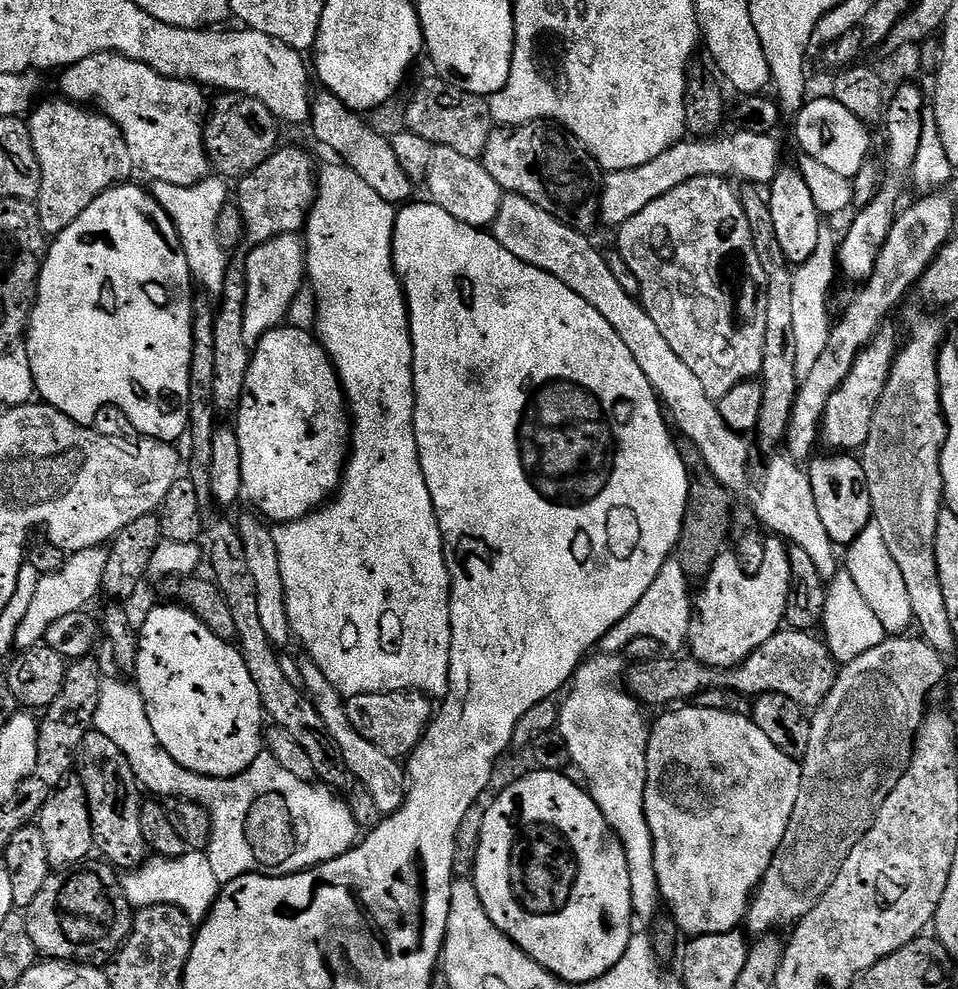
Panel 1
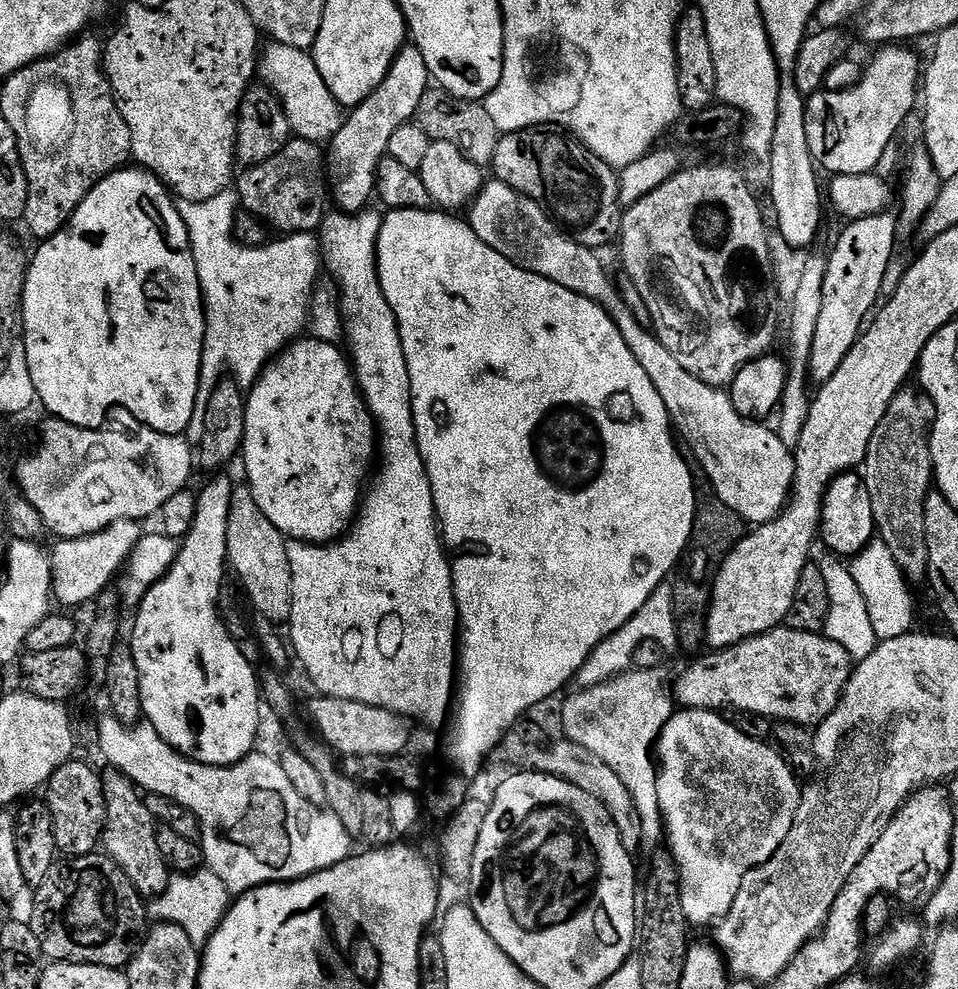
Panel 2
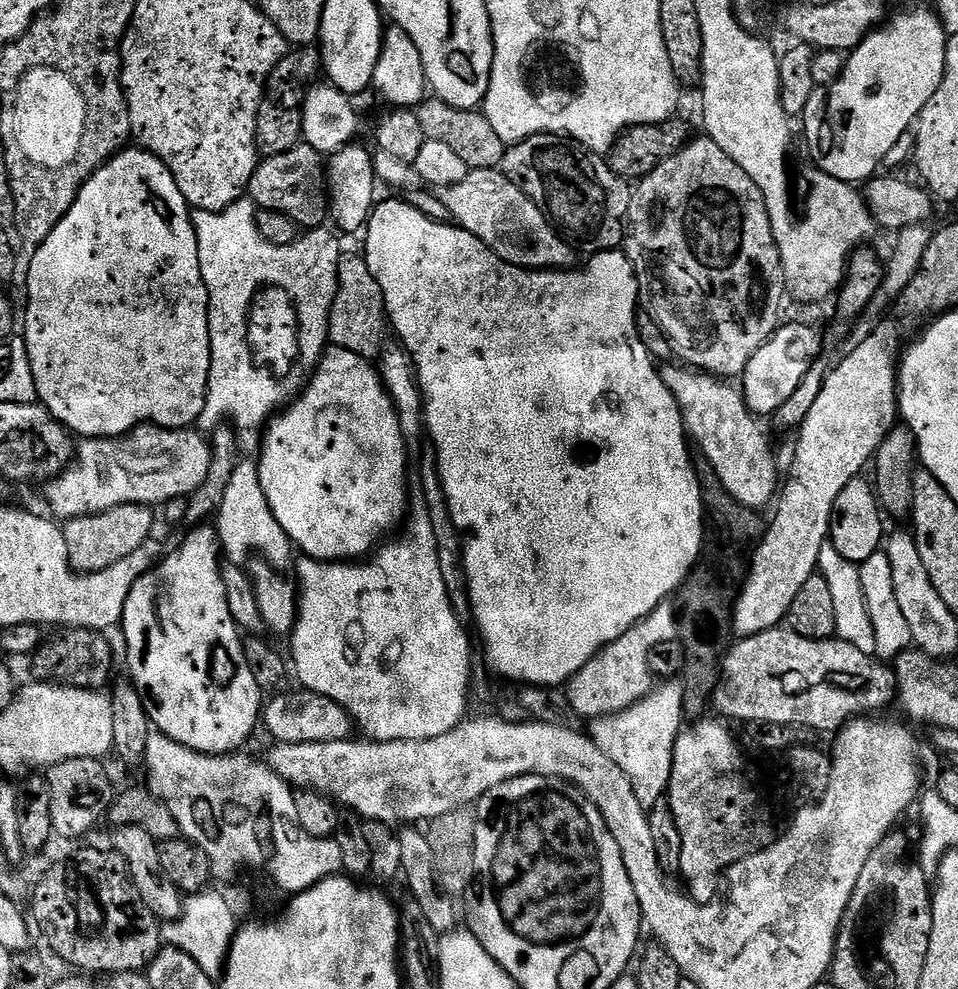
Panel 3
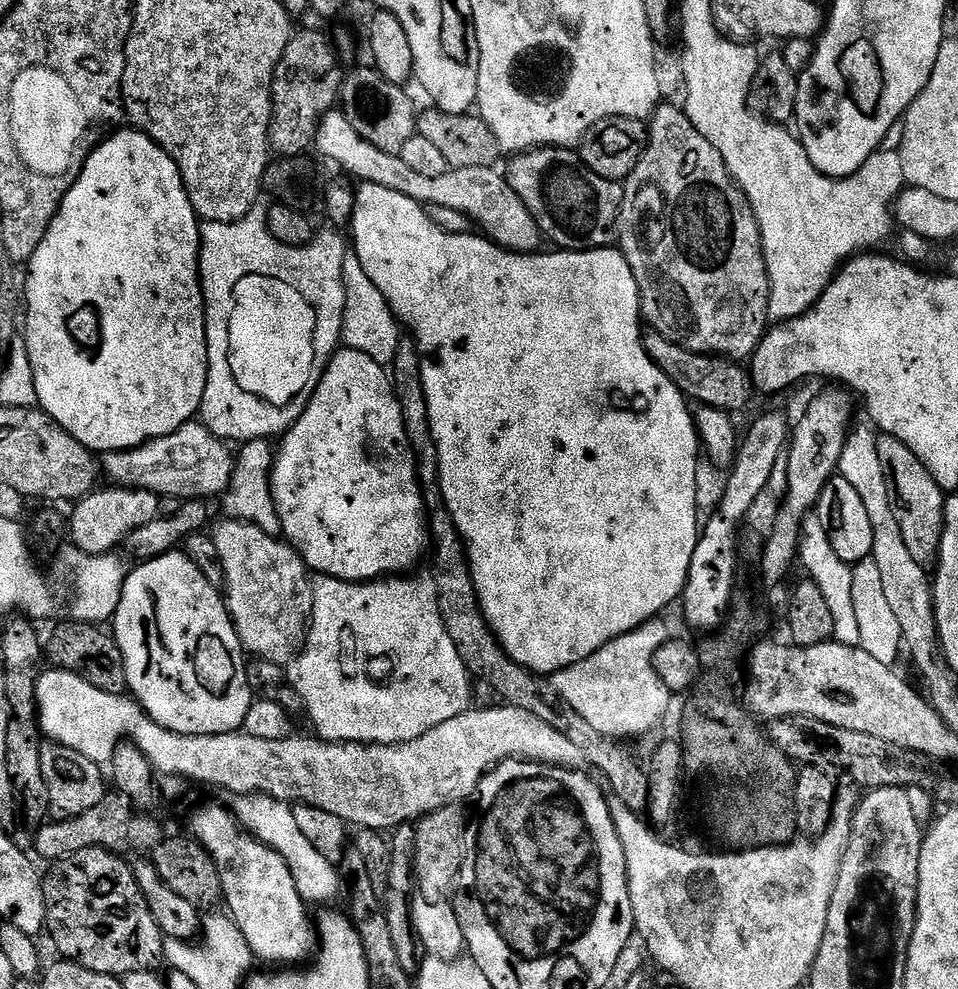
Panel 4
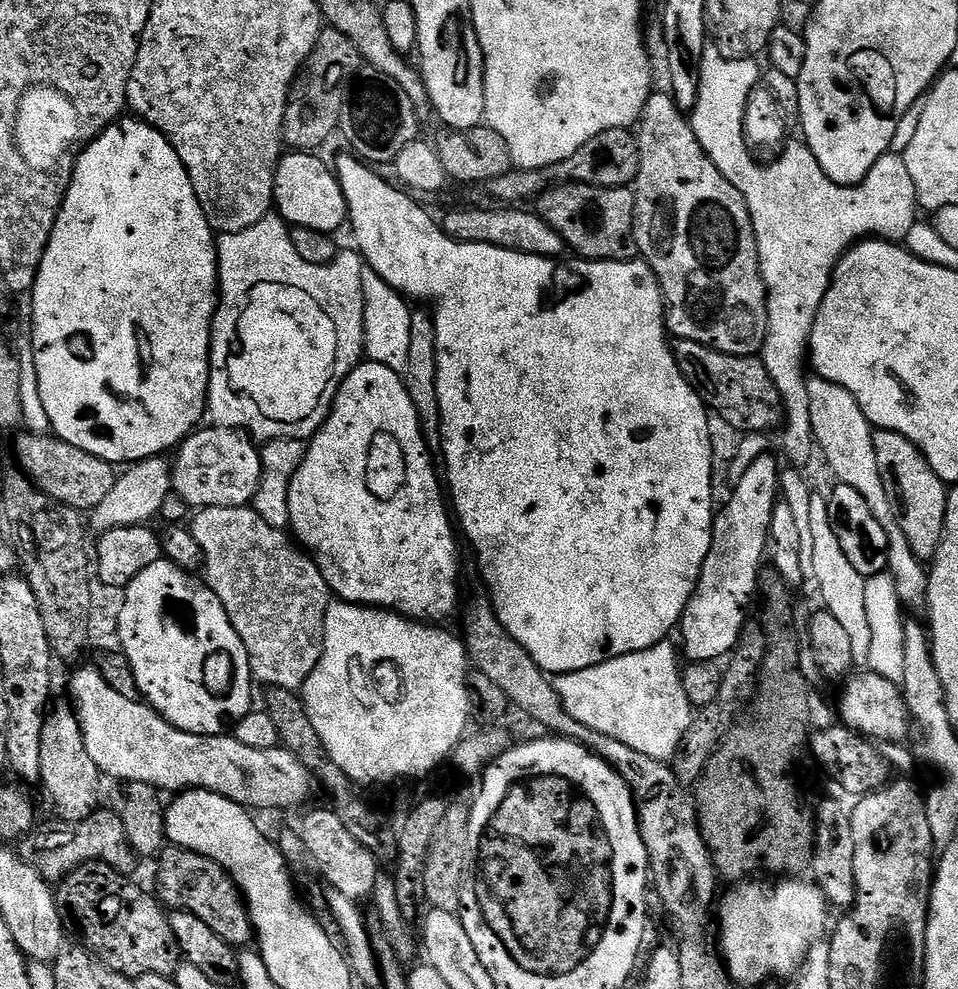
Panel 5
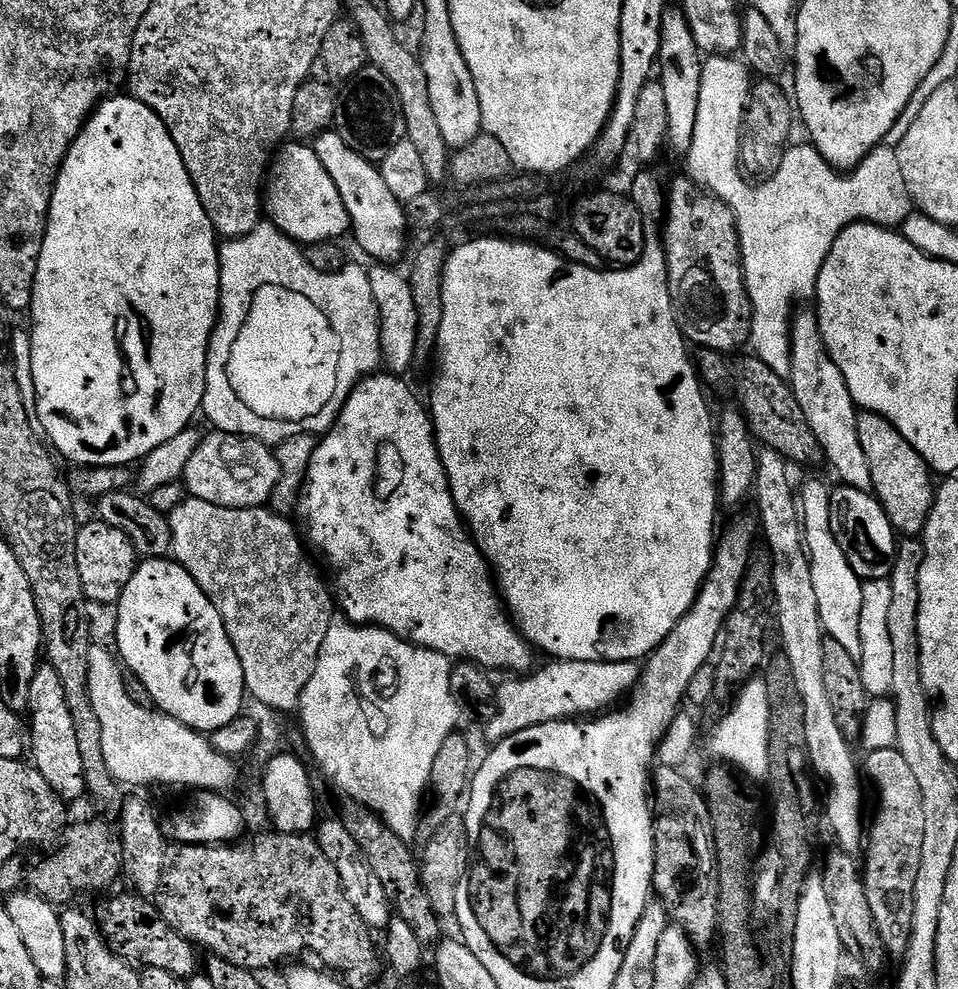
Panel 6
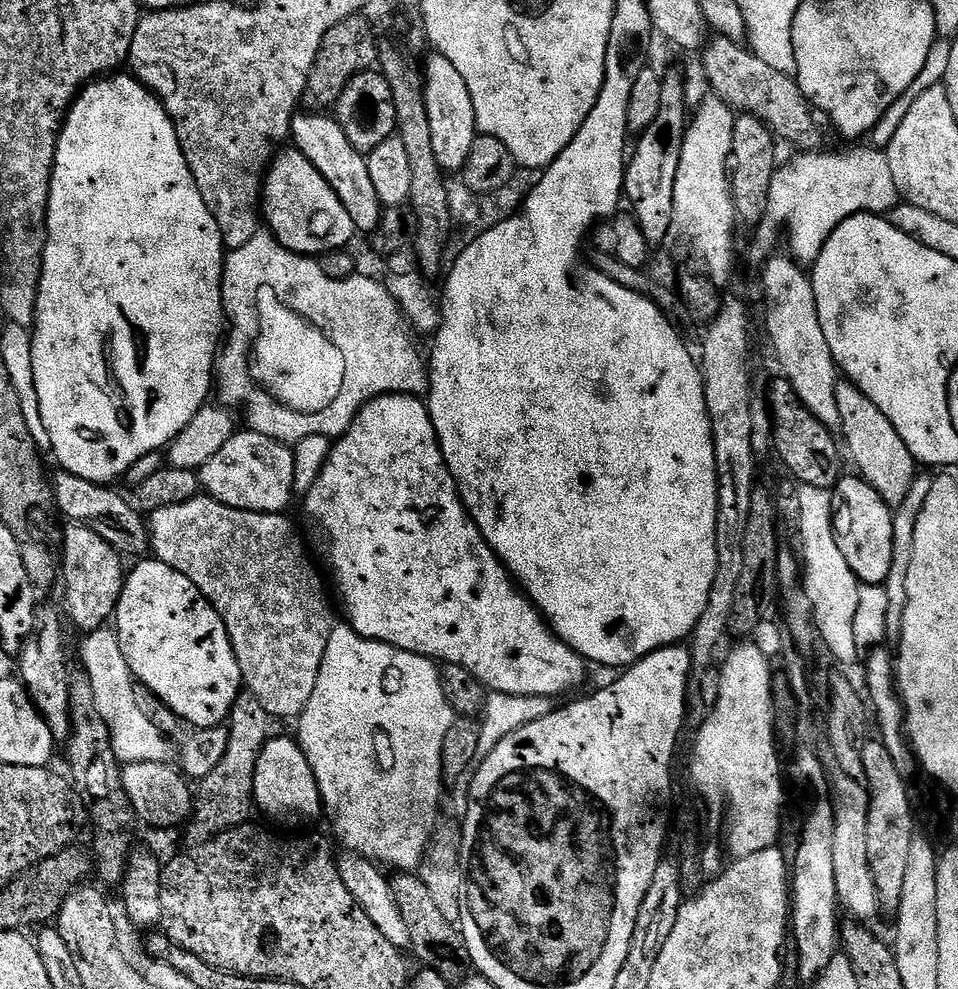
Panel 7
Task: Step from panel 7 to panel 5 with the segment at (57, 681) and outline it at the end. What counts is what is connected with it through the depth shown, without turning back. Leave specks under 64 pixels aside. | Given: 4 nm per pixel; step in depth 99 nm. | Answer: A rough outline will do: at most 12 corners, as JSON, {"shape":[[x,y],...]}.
{"shape":[[73,705],[44,717],[42,774],[64,822],[97,811],[100,767]]}

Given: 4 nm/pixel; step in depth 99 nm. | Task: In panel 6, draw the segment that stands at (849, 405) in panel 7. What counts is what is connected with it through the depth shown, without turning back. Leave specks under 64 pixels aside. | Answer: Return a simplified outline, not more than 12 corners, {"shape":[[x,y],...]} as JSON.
{"shape":[[861,411],[872,492],[897,533],[928,524],[934,476],[886,418]]}

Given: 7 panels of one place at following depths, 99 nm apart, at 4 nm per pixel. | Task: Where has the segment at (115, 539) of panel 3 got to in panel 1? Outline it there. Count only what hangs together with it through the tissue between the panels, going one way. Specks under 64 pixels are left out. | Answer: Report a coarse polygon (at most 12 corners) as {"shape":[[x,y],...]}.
{"shape":[[107,547],[71,553],[40,576],[16,648],[44,643],[102,592]]}

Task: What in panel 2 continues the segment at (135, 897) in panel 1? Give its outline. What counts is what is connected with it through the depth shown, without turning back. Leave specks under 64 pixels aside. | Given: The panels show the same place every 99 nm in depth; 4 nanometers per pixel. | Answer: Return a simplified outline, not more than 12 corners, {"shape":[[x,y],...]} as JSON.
{"shape":[[218,874],[173,875],[147,905],[153,921],[180,926],[203,946],[230,893]]}

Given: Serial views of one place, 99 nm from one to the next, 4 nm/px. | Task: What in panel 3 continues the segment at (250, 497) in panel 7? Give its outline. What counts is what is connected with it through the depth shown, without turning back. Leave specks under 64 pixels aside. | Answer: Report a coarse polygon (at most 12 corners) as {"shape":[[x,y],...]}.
{"shape":[[141,426],[84,438],[47,481],[67,522],[206,482],[209,441]]}

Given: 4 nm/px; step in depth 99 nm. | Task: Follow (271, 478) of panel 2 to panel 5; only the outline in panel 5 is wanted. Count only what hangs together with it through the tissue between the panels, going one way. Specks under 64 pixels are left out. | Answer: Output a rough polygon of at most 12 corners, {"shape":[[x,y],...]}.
{"shape":[[359,364],[290,528],[333,597],[444,622],[460,556],[401,373]]}

